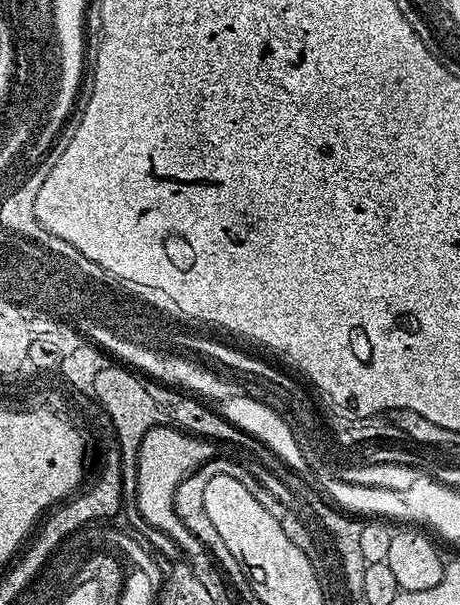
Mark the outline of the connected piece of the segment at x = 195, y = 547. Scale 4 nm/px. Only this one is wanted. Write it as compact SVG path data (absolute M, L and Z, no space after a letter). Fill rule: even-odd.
M151 426L143 435L143 440L139 444L138 450L138 503L136 511L151 524L158 532L163 532L168 539L174 540L174 544L178 548L183 548L191 561L198 560L201 556L205 557L207 551L198 539L192 534L192 530L188 530L188 526L184 526L184 522L180 522L180 518L174 515L174 495L180 486L180 482L184 482L184 478L188 478L193 472L197 472L203 464L209 464L215 459L214 445L201 436L191 435L187 431L183 431L179 427L167 426L168 428L158 428L159 426Z

